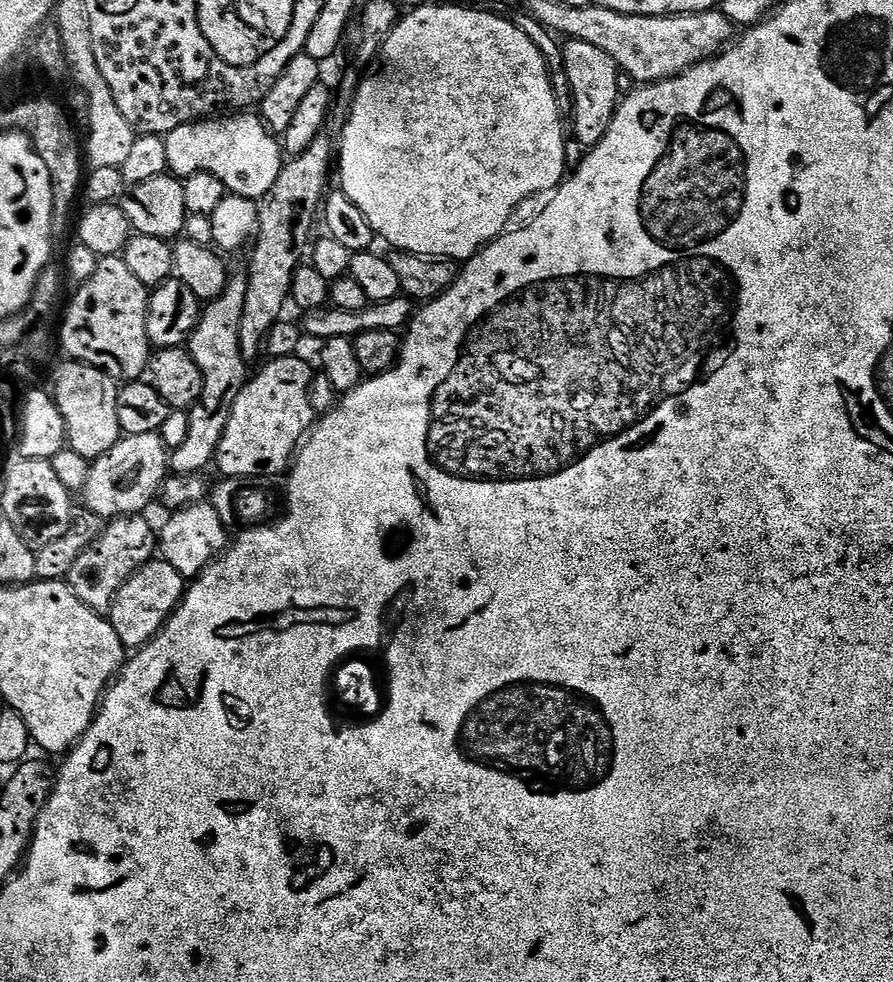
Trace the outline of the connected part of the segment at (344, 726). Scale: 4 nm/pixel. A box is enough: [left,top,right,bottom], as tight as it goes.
[324,644,396,732]

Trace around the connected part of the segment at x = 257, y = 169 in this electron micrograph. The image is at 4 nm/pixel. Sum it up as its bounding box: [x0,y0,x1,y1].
[164,110,286,202]

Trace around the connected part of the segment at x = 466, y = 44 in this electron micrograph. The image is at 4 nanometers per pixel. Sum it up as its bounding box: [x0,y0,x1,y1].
[338,2,568,262]

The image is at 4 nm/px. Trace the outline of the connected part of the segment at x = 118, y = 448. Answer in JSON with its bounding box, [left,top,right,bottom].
[82,432,170,518]

